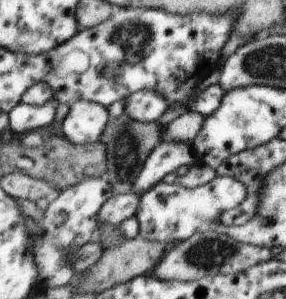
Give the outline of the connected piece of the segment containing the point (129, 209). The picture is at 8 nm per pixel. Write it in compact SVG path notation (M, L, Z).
M134 192L112 195L98 213L99 225L118 227L124 220L136 215L141 199L142 195Z

